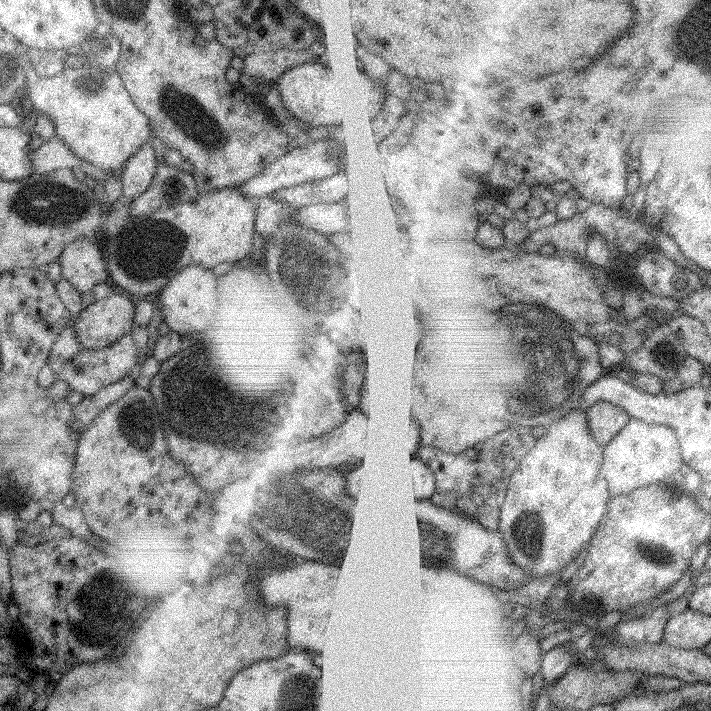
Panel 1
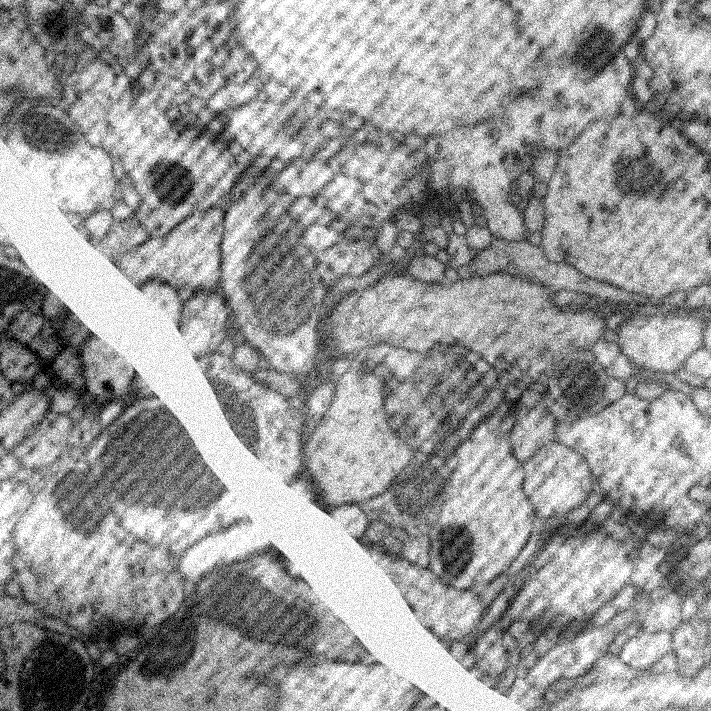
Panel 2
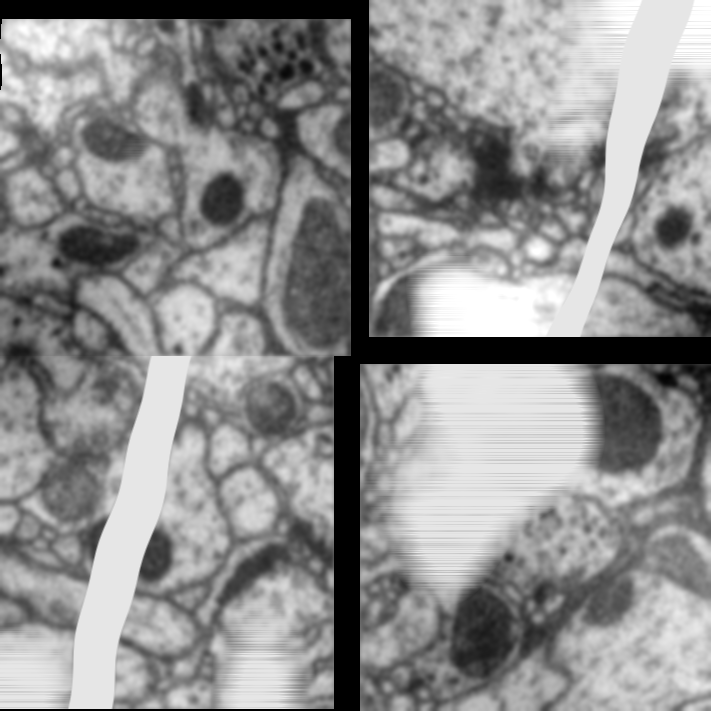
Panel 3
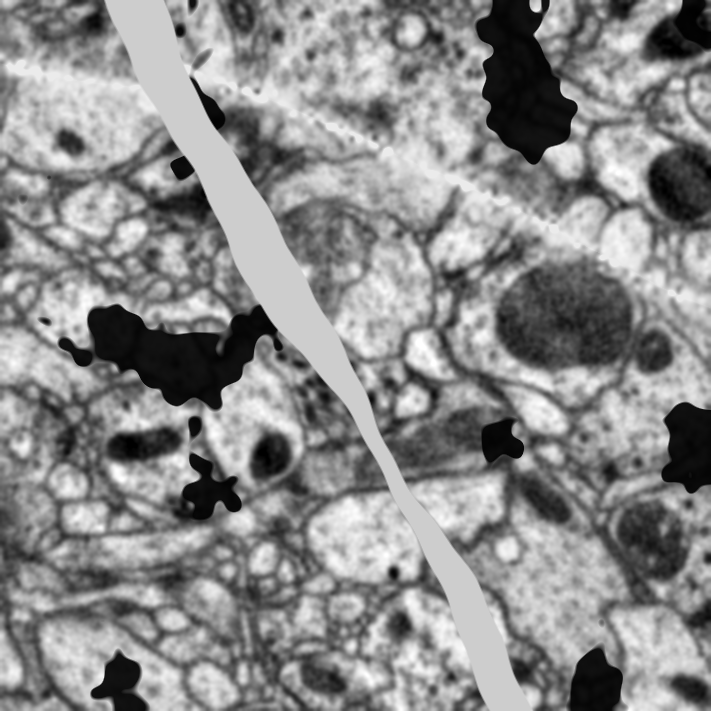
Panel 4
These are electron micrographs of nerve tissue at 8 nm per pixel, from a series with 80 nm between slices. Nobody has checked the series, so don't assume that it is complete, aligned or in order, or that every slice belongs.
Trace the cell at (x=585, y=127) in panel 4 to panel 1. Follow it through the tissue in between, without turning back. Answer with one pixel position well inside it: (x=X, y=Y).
(x=332, y=189)

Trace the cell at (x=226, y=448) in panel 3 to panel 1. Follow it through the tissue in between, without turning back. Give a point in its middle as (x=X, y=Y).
(x=605, y=420)

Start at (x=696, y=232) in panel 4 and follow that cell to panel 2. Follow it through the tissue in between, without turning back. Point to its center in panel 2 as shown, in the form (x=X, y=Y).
(x=23, y=417)

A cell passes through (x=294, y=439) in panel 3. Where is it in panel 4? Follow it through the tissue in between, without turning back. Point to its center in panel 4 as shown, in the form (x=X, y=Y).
(x=79, y=314)

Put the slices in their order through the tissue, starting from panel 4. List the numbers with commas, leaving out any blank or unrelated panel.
4, 1, 2, 3

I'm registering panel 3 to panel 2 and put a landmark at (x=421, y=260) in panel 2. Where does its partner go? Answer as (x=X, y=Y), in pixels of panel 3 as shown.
(x=483, y=250)

